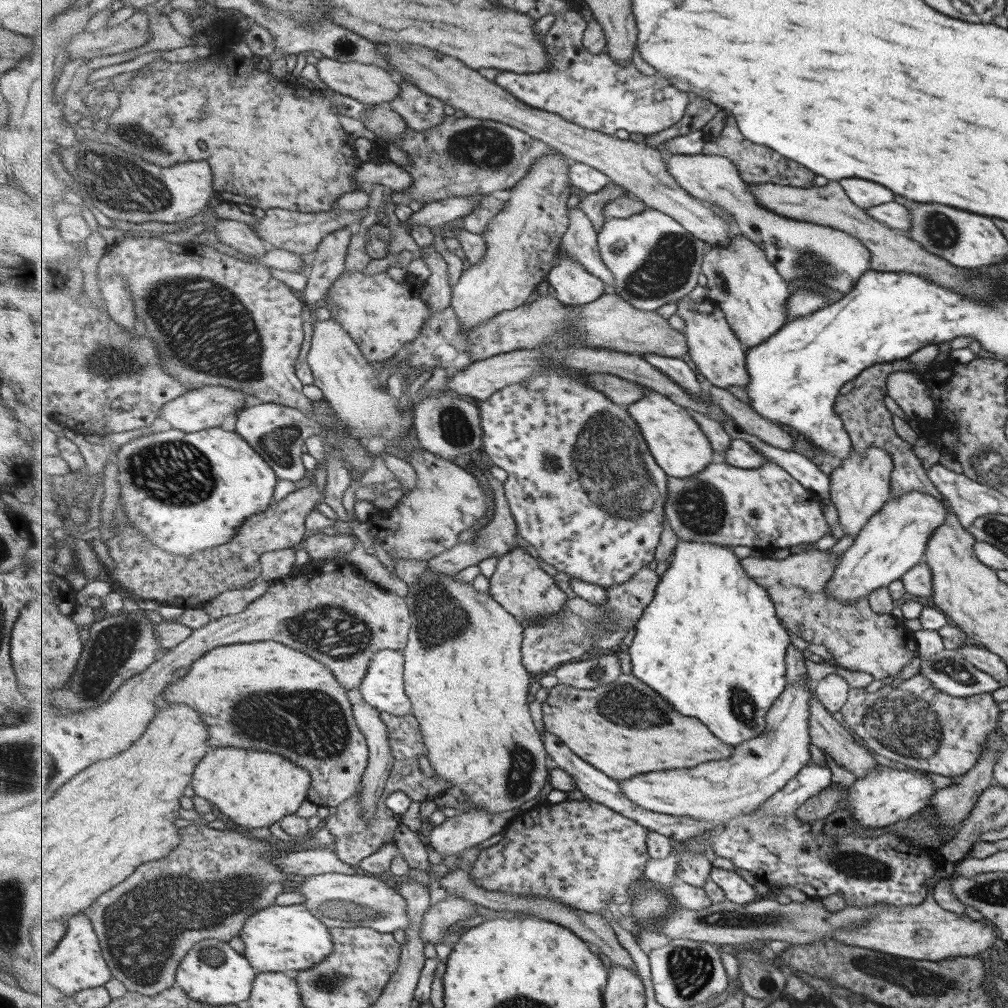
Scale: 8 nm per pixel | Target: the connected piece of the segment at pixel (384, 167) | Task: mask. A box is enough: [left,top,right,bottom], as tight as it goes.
[354,160,413,192]

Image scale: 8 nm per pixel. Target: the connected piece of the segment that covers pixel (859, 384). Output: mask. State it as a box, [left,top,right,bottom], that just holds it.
[834,360,944,501]

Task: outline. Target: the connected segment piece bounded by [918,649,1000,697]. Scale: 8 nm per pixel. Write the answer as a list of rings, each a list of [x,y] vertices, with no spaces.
[[[943,649],[922,660],[918,673],[928,678],[941,692],[954,697],[991,693],[1000,687],[1000,682],[985,674],[960,657],[958,651]]]

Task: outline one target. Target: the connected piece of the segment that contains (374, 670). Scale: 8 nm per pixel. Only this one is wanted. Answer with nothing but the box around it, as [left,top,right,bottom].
[360,650,412,716]

